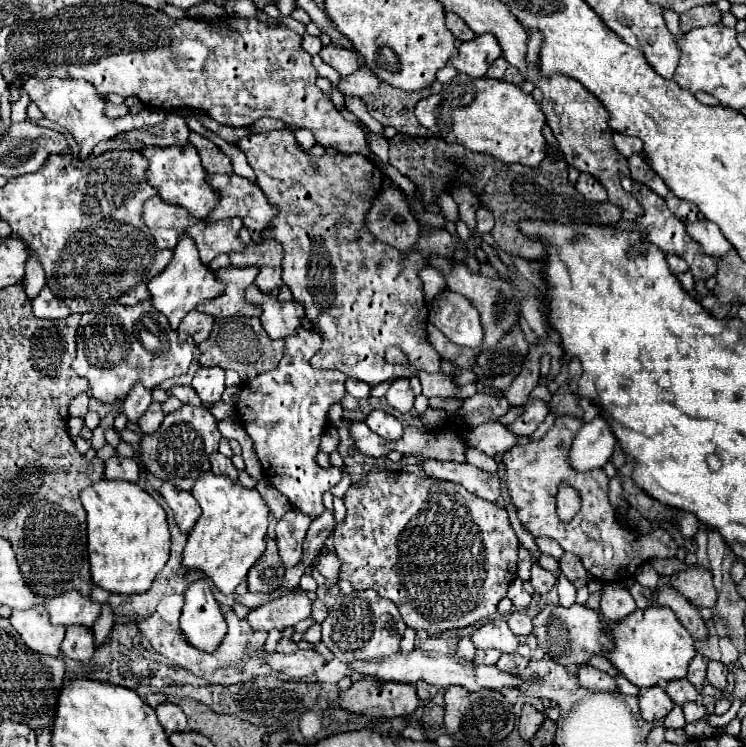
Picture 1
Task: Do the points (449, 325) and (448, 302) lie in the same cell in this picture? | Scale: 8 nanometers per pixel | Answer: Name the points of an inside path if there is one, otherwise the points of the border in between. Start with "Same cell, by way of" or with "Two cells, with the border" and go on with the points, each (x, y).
Same cell, by way of (447, 323)

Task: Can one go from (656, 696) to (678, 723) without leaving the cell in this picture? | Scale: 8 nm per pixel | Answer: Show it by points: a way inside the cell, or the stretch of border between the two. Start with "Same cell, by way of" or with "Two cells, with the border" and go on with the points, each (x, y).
Two cells, with the border (663, 721), (665, 718), (667, 718), (668, 713), (671, 713), (673, 711), (673, 708), (675, 706)

